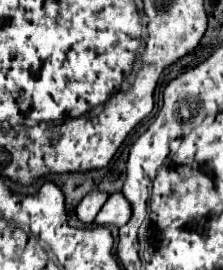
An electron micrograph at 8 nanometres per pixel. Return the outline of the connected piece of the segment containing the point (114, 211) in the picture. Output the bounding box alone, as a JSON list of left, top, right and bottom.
[94,192,132,228]

